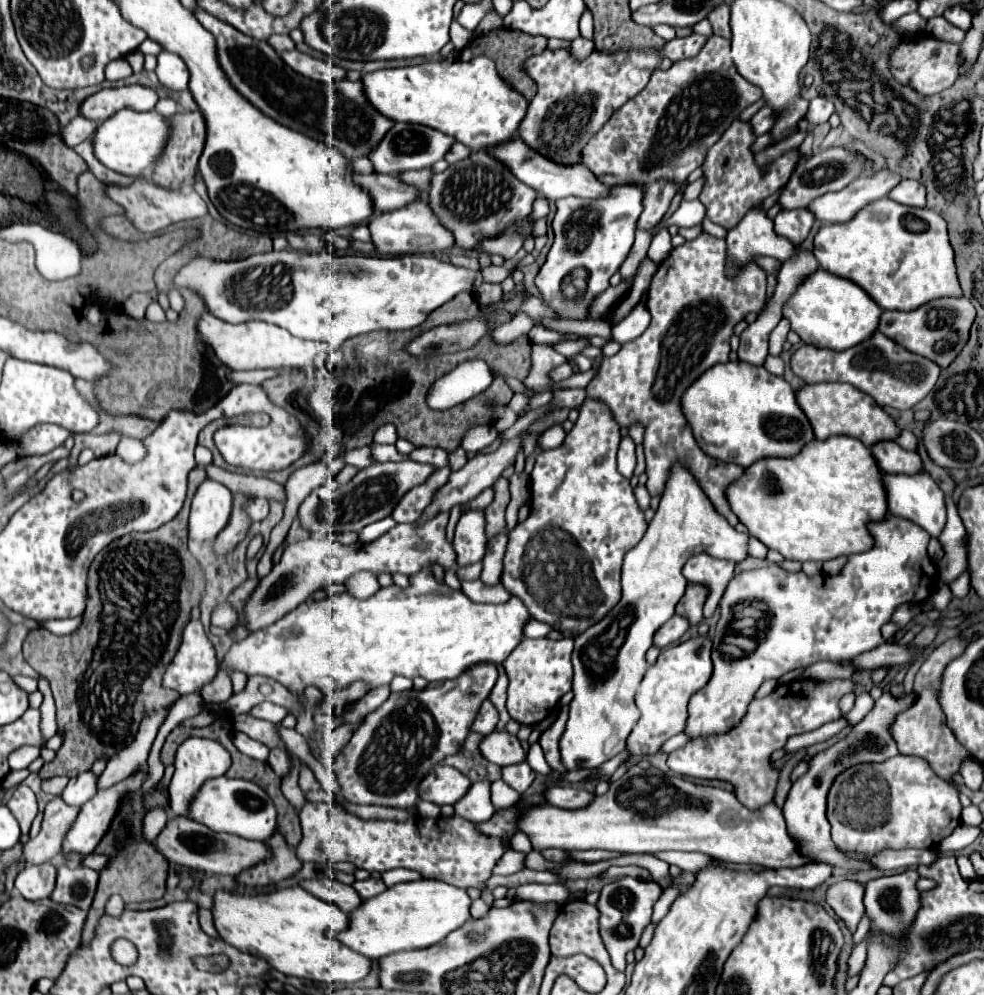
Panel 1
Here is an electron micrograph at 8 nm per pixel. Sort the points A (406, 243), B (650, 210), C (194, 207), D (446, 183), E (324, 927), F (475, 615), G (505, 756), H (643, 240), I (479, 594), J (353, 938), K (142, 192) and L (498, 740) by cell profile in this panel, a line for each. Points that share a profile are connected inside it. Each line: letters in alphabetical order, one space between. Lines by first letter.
A
B
C K
D
E
F
G L
H
I
J

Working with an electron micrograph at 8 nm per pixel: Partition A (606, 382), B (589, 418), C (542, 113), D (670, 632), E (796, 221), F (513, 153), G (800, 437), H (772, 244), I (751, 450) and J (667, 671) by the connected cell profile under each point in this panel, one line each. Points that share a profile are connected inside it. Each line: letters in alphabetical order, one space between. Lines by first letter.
A
B
C
D
E
F
G I
H
J

